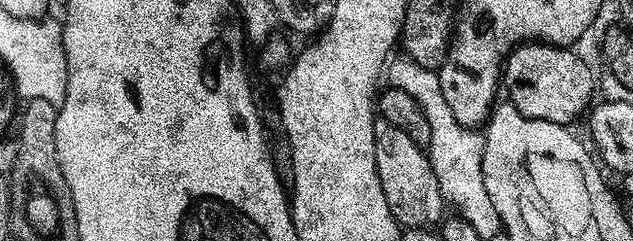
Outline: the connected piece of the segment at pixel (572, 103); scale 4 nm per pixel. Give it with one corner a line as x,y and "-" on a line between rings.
529,41
525,44
515,46
508,54
502,65
502,85
508,88
507,100
522,115
530,119
542,119
546,123
558,123
568,127
585,116
586,110
593,104
592,92
597,92
598,81
592,78
592,69
579,57
572,53
571,48
562,45
546,45
538,41

